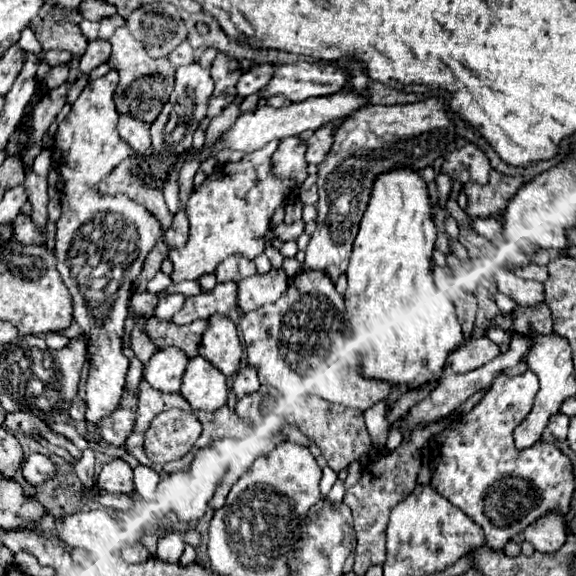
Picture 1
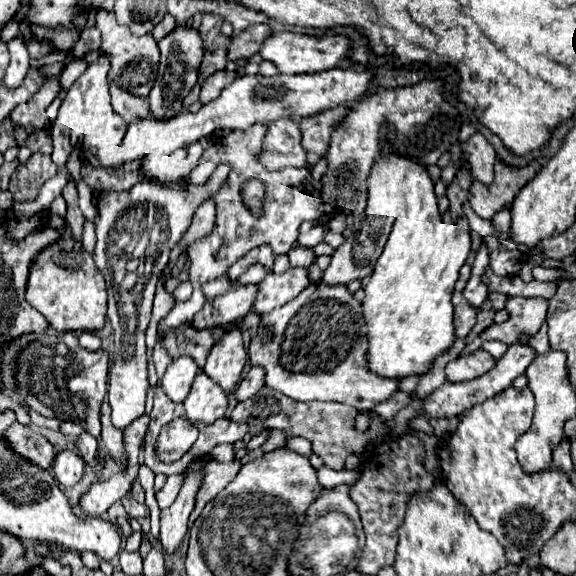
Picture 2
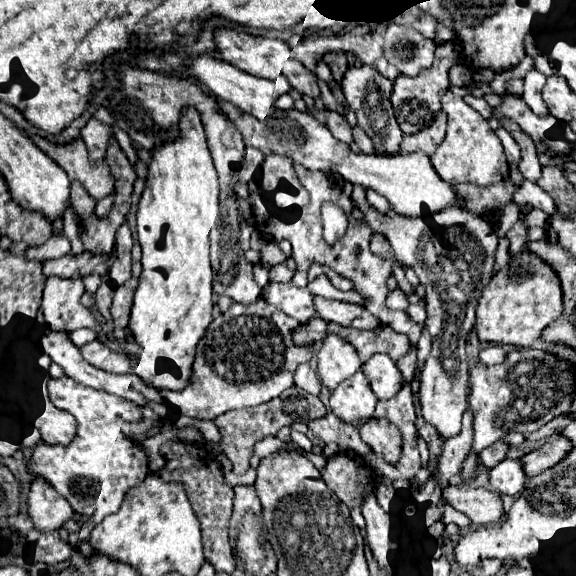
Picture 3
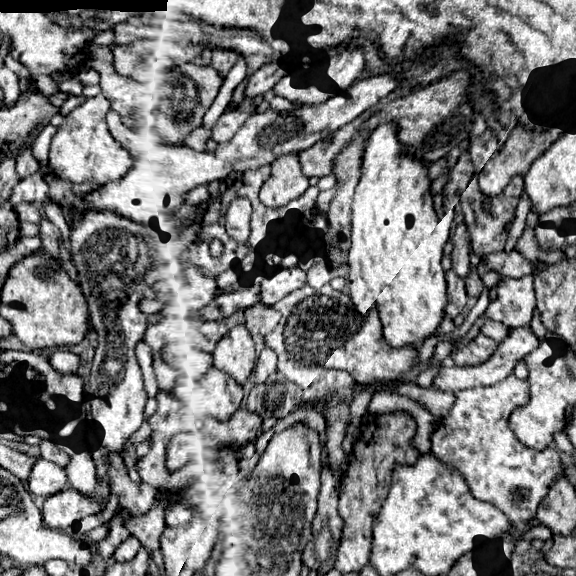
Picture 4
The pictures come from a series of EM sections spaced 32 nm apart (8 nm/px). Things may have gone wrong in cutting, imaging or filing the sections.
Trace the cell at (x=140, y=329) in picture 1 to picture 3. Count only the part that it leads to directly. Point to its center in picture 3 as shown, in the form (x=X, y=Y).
(x=406, y=364)

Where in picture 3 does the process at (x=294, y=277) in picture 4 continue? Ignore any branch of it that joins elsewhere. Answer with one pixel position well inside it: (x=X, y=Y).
(x=298, y=302)

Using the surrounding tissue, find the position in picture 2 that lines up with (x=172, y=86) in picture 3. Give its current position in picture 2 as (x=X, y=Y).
(x=401, y=94)

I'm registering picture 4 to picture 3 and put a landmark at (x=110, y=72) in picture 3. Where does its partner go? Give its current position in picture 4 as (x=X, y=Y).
(x=468, y=84)

